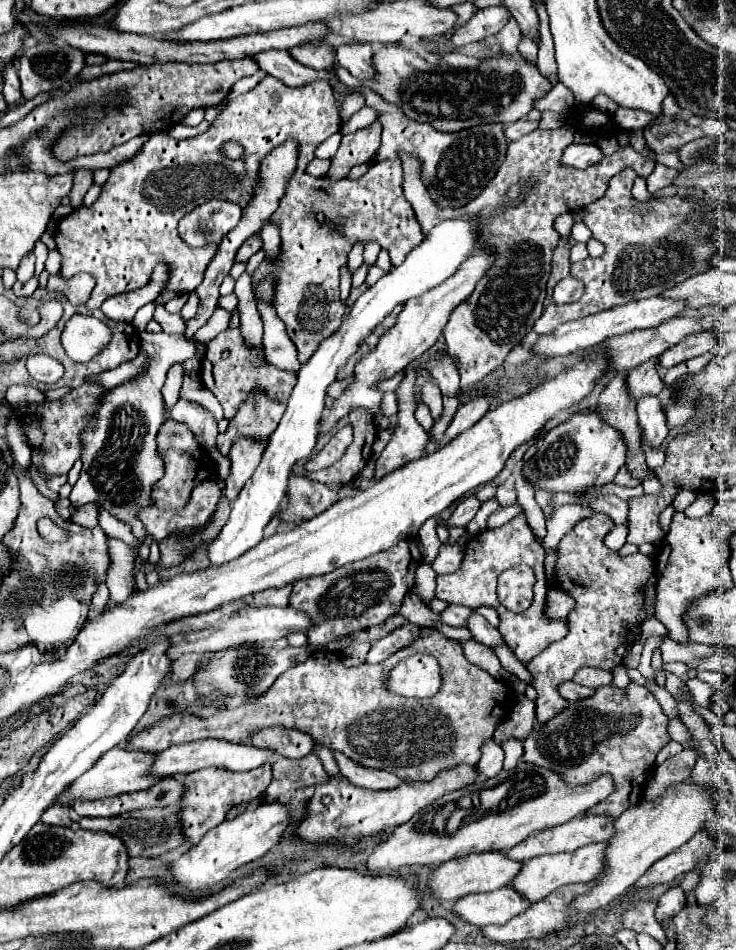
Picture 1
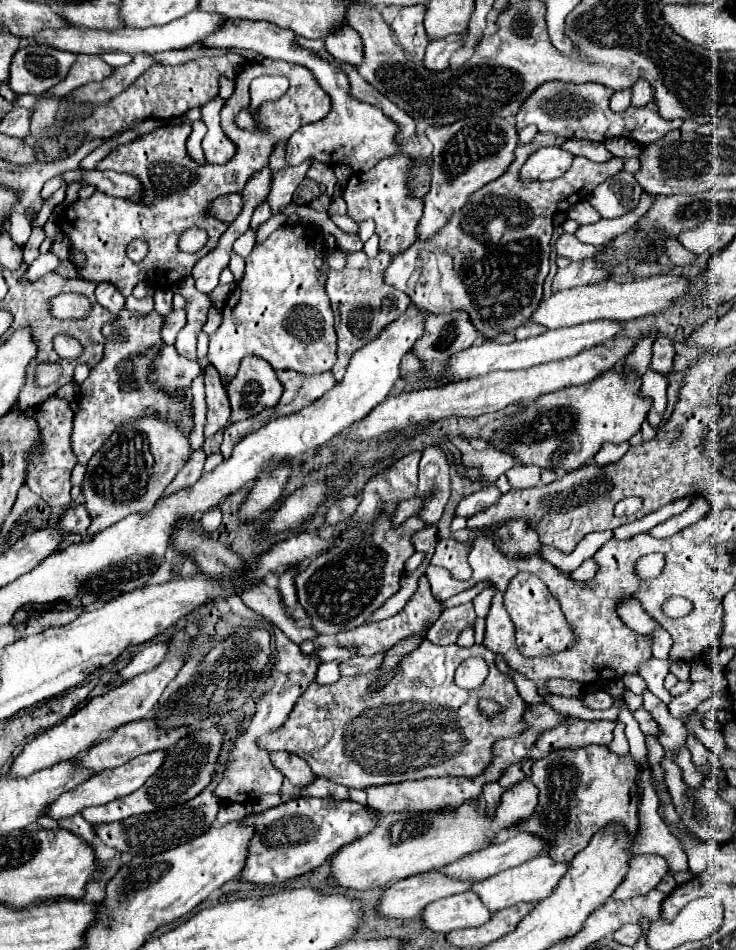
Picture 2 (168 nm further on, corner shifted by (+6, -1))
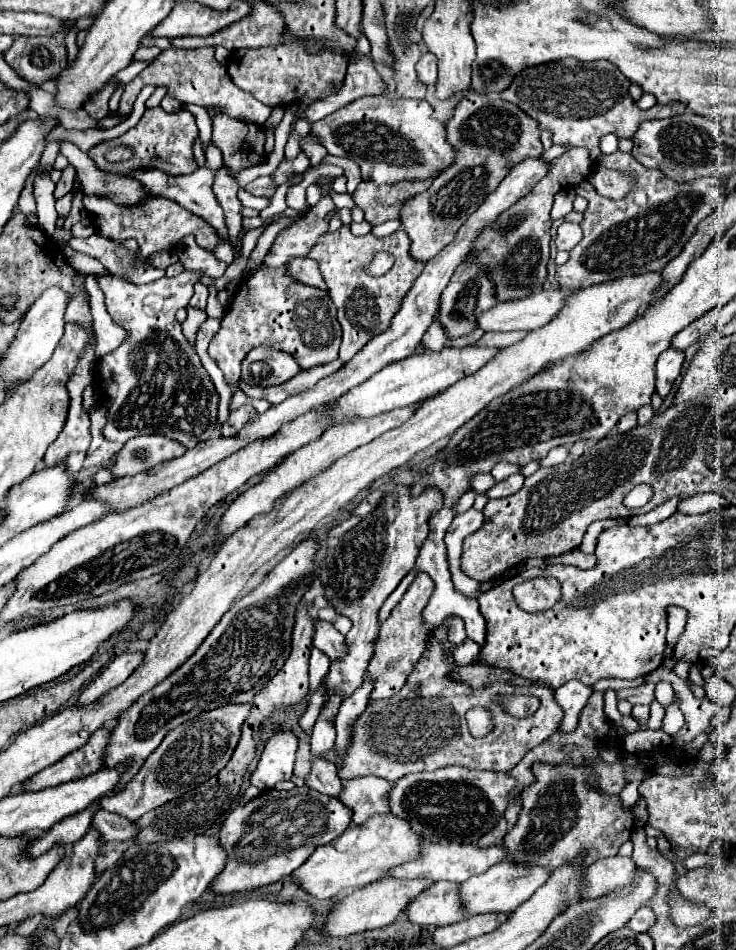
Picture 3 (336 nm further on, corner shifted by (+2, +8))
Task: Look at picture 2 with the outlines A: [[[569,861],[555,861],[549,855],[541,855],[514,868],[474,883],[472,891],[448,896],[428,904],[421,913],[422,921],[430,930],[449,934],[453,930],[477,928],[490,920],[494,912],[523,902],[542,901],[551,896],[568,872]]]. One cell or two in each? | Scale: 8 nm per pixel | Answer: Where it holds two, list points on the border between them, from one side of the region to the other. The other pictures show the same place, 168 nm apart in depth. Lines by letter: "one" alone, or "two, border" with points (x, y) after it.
A: two, border (472, 891), (482, 902), (493, 912)

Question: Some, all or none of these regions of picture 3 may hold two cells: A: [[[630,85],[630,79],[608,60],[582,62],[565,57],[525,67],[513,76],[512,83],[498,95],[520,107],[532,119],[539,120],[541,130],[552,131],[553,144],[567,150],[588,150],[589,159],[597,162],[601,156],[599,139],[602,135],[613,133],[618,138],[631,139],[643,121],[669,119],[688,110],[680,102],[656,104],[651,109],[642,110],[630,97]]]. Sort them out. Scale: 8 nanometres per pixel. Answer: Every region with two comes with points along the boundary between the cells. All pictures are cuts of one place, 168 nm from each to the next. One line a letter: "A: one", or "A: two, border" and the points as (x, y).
A: one

